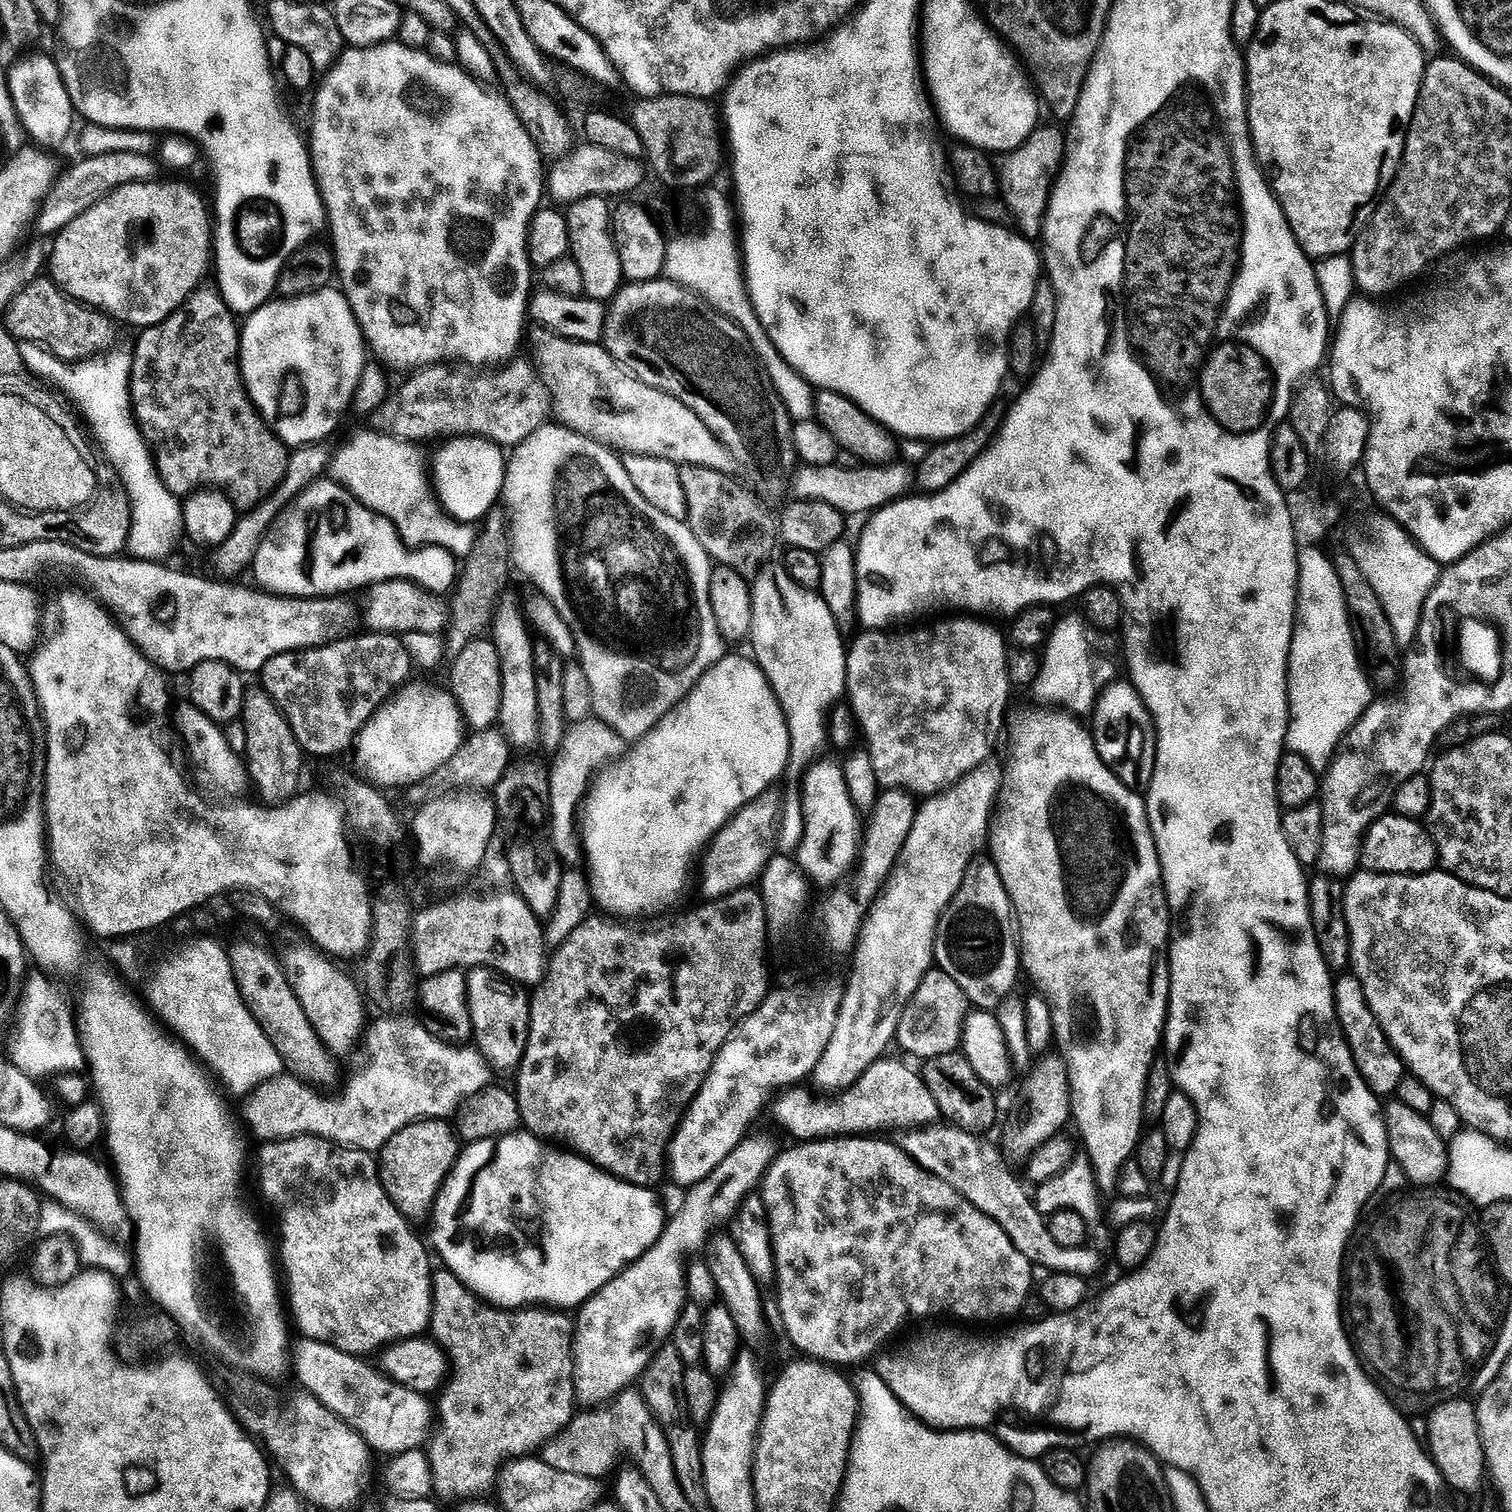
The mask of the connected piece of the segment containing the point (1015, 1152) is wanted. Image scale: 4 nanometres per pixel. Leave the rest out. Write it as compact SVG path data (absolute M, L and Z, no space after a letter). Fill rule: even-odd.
M1048 1054L1040 1061L1036 1069L1028 1076L1028 1081L1020 1088L1020 1105L1016 1108L1016 1113L1008 1120L1008 1129L1004 1132L1004 1152L1012 1160L1020 1160L1026 1162L1031 1158L1038 1149L1046 1142L1050 1142L1050 1138L1061 1135L1065 1131L1064 1128L1069 1127L1072 1120L1072 1090L1068 1086L1068 1069L1064 1067L1063 1060L1059 1055Z

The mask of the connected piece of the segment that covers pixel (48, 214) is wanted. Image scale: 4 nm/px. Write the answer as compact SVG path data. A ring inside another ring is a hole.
M102 153L101 156L87 156L82 159L81 164L70 169L68 173L61 175L53 188L51 195L45 201L44 207L38 217L38 229L47 238L55 237L74 218L85 215L90 206L102 202L102 198L110 196L122 186L134 183L146 183L155 181L156 164L151 155L143 156L134 153Z

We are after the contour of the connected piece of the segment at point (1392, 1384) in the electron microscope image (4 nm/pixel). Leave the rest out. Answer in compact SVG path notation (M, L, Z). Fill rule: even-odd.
M1408 1190L1412 1192L1404 1192L1401 1196L1392 1196L1389 1198L1385 1204L1380 1204L1376 1209L1373 1210L1372 1213L1369 1211L1367 1215L1359 1220L1356 1224L1356 1229L1352 1231L1352 1237L1348 1239L1348 1246L1344 1254L1344 1266L1342 1269L1342 1315L1344 1317L1344 1326L1348 1333L1348 1339L1352 1341L1352 1347L1354 1348L1357 1344L1360 1344L1359 1352L1364 1352L1364 1356L1368 1356L1368 1367L1364 1370L1365 1372L1372 1368L1371 1372L1368 1374L1372 1377L1373 1380L1377 1381L1380 1386L1381 1392L1384 1393L1385 1396L1388 1397L1388 1400L1394 1407L1399 1410L1399 1412L1404 1413L1405 1417L1413 1418L1412 1416L1416 1416L1419 1412L1422 1414L1427 1413L1429 1410L1435 1408L1436 1405L1443 1403L1444 1401L1453 1399L1457 1395L1456 1392L1460 1387L1464 1384L1464 1379L1468 1376L1468 1371L1471 1370L1472 1367L1475 1366L1476 1363L1479 1362L1480 1359L1483 1358L1487 1352L1490 1352L1490 1349L1494 1344L1494 1329L1501 1323L1502 1317L1502 1299L1500 1300L1500 1292L1496 1289L1497 1281L1494 1279L1492 1281L1492 1276L1488 1273L1488 1266L1490 1268L1490 1256L1486 1251L1485 1241L1482 1239L1482 1232L1479 1228L1476 1229L1474 1225L1468 1221L1468 1216L1463 1212L1462 1209L1459 1208L1458 1205L1455 1204L1452 1200L1447 1200L1444 1196L1439 1196L1439 1191L1436 1190Z

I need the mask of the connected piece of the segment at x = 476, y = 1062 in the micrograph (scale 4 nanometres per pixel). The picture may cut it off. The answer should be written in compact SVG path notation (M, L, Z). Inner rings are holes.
M380 1020L374 1024L369 1027L364 1040L371 1058L370 1066L353 1078L341 1101L324 1100L316 1093L319 1091L308 1086L302 1088L301 1081L291 1074L267 1080L247 1097L246 1118L261 1141L316 1136L376 1154L406 1126L422 1119L447 1119L459 1111L466 1099L482 1090L482 1084L476 1078L487 1074L488 1067L477 1051L472 1050L462 1061L459 1049L446 1047L426 1026L425 1029L420 1024L408 1024L402 1034L395 1035L394 1021ZM426 1068L434 1072L446 1071L448 1086L440 1082L432 1086L428 1079L422 1079Z

